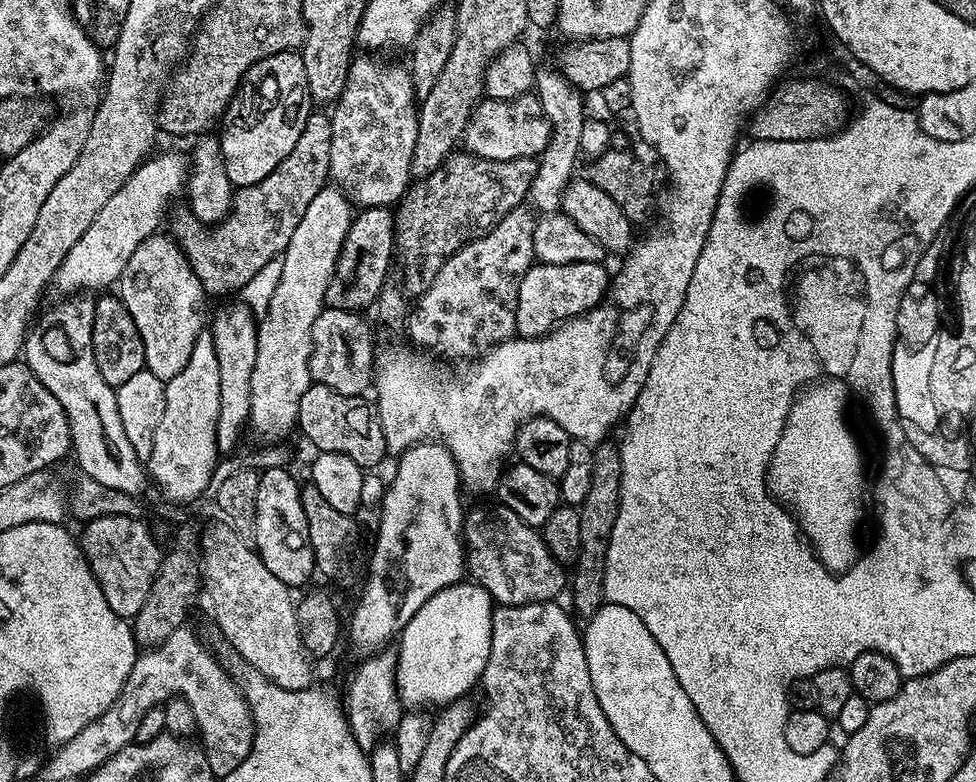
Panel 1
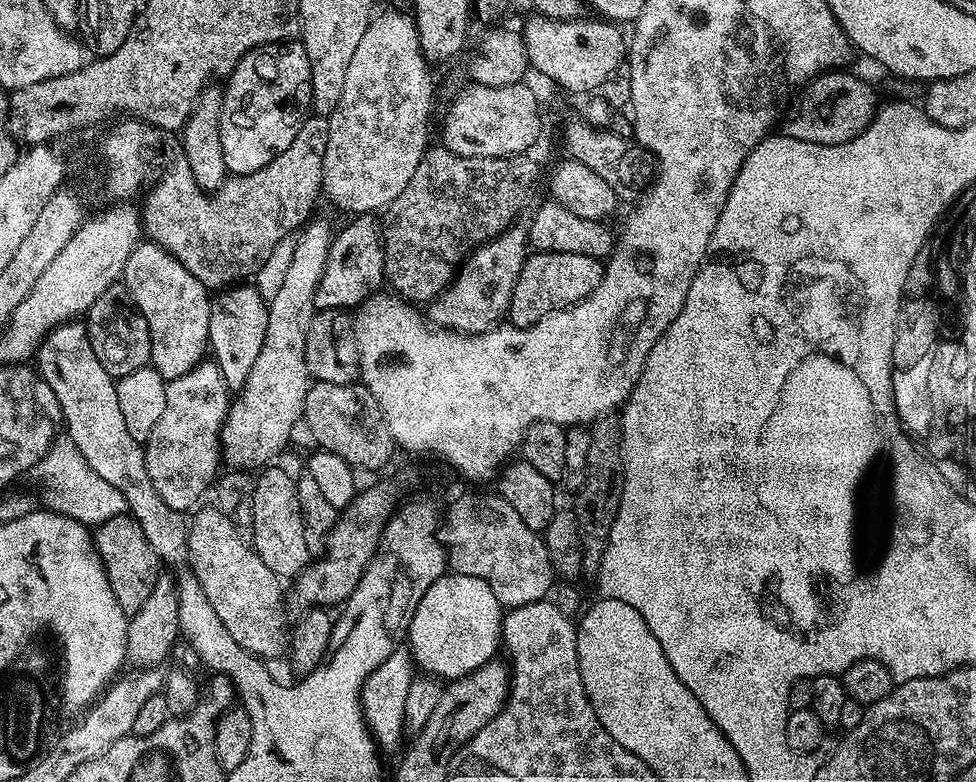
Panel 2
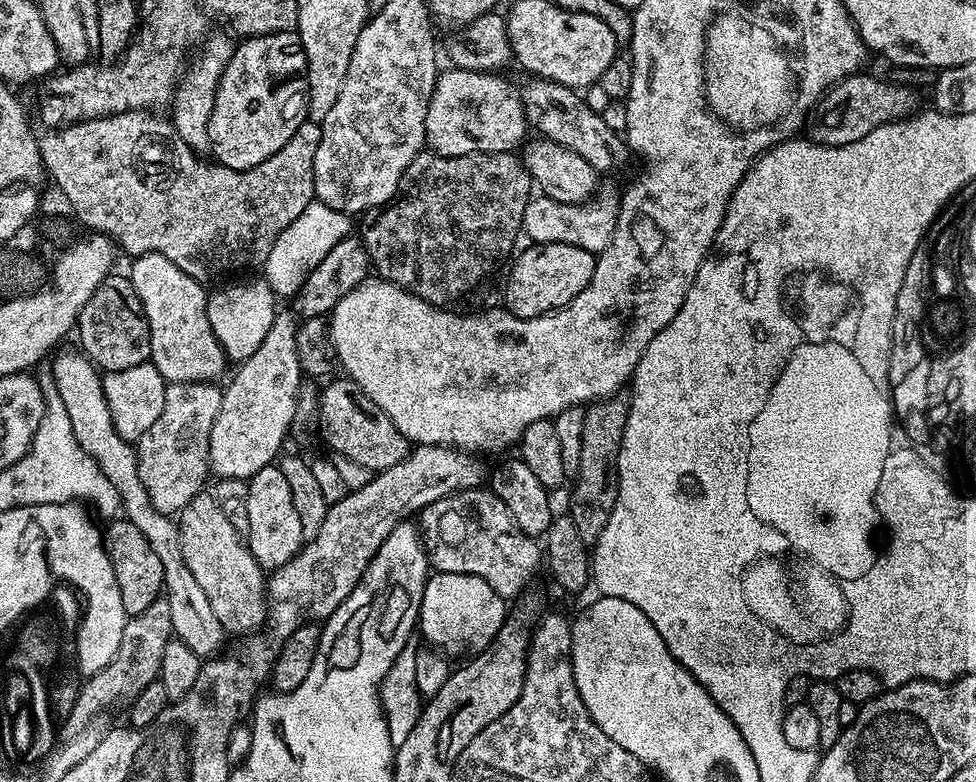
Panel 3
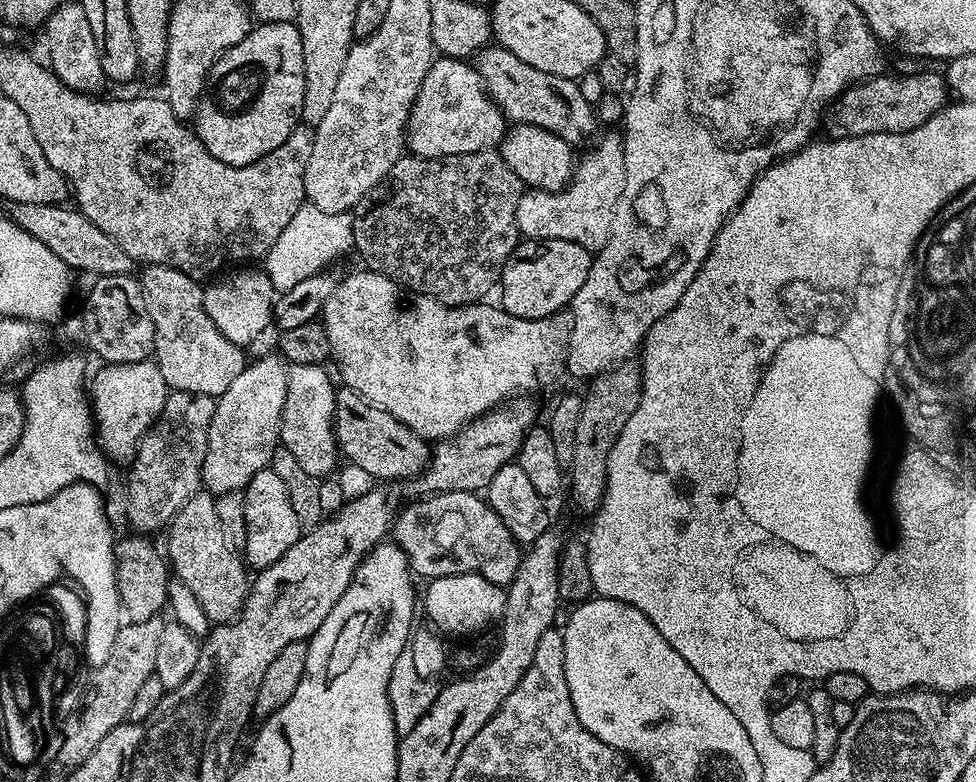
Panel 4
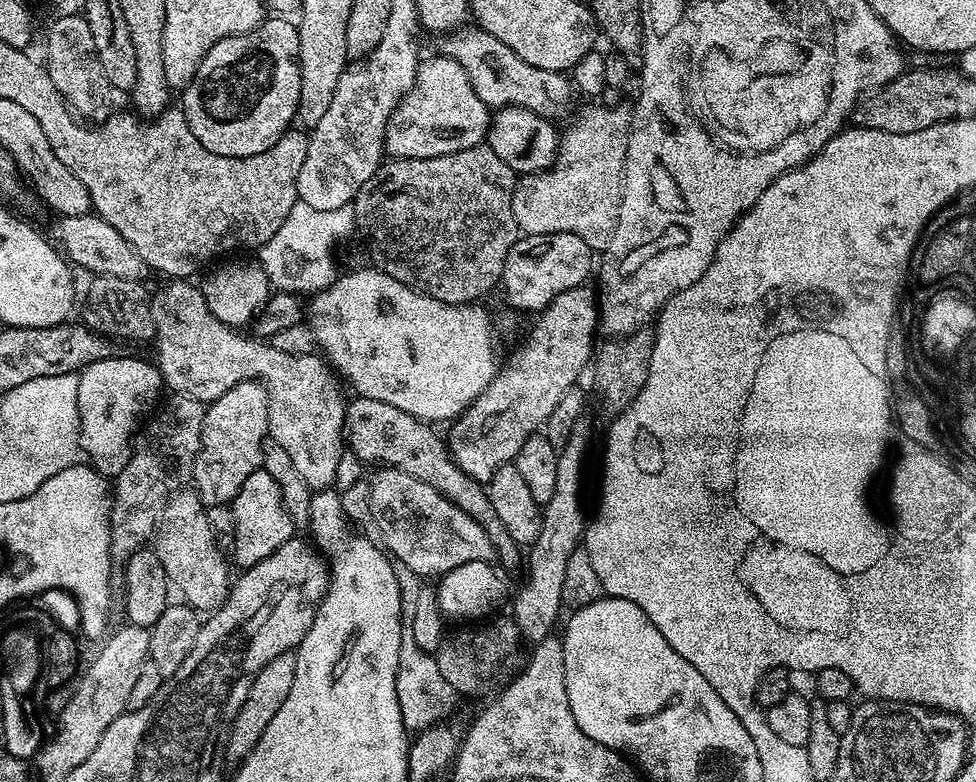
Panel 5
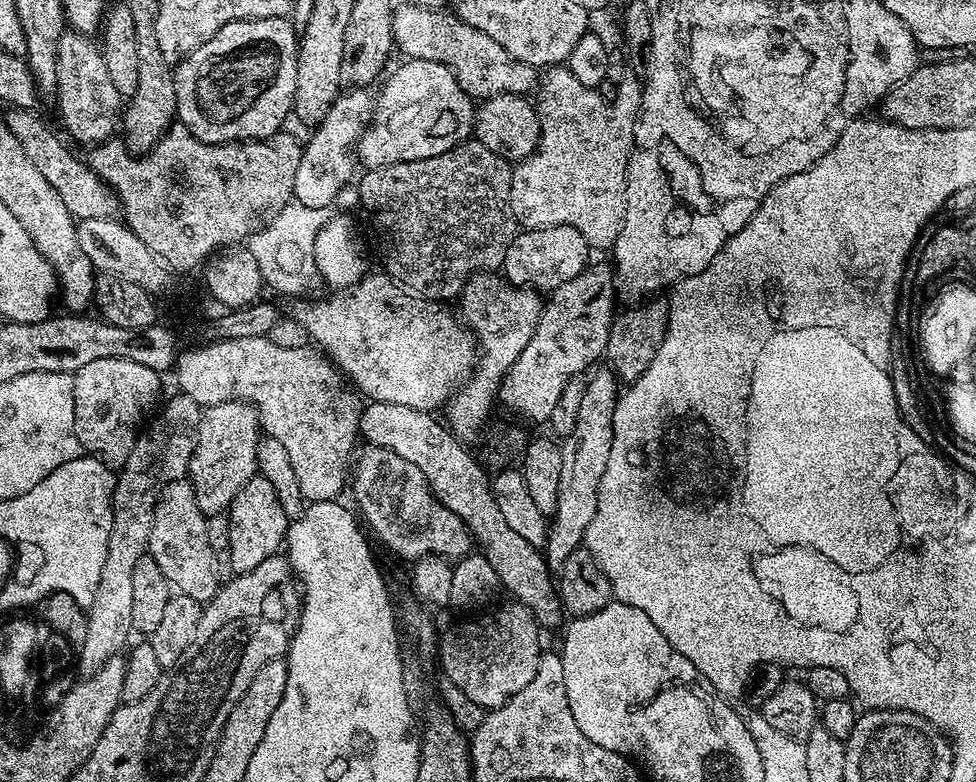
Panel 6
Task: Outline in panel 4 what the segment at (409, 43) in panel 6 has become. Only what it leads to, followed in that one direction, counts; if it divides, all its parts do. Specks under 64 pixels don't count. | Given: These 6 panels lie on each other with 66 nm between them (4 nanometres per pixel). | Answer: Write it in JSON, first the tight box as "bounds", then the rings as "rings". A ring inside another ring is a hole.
{"bounds":[474,46,597,146],"rings":[[[499,46],[481,48],[474,57],[474,67],[484,79],[488,95],[509,121],[550,130],[550,134],[558,134],[558,138],[573,146],[579,146],[584,136],[597,135],[597,109],[586,102],[577,81],[546,74],[546,70],[534,70],[534,66],[526,66],[522,58]]]}

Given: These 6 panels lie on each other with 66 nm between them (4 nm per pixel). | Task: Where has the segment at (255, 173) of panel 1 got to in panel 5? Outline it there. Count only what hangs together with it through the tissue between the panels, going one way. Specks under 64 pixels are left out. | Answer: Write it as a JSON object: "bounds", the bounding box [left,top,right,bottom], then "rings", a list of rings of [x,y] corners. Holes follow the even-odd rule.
{"bounds":[182,18,300,158],"rings":[[[266,18],[257,28],[218,41],[202,58],[191,82],[182,90],[182,111],[194,138],[210,150],[230,158],[262,154],[293,127],[300,97],[299,27],[288,18]]]}

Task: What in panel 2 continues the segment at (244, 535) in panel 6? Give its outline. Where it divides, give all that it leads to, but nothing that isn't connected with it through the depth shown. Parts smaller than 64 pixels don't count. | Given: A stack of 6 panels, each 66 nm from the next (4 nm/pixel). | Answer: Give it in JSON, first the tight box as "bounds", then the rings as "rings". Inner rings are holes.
{"bounds":[250,466,310,578],"rings":[[[276,466],[265,467],[261,471],[265,472],[255,477],[250,543],[262,558],[262,562],[266,562],[266,566],[270,566],[276,576],[295,578],[308,567],[310,549],[306,542],[293,473],[272,467]]]}

